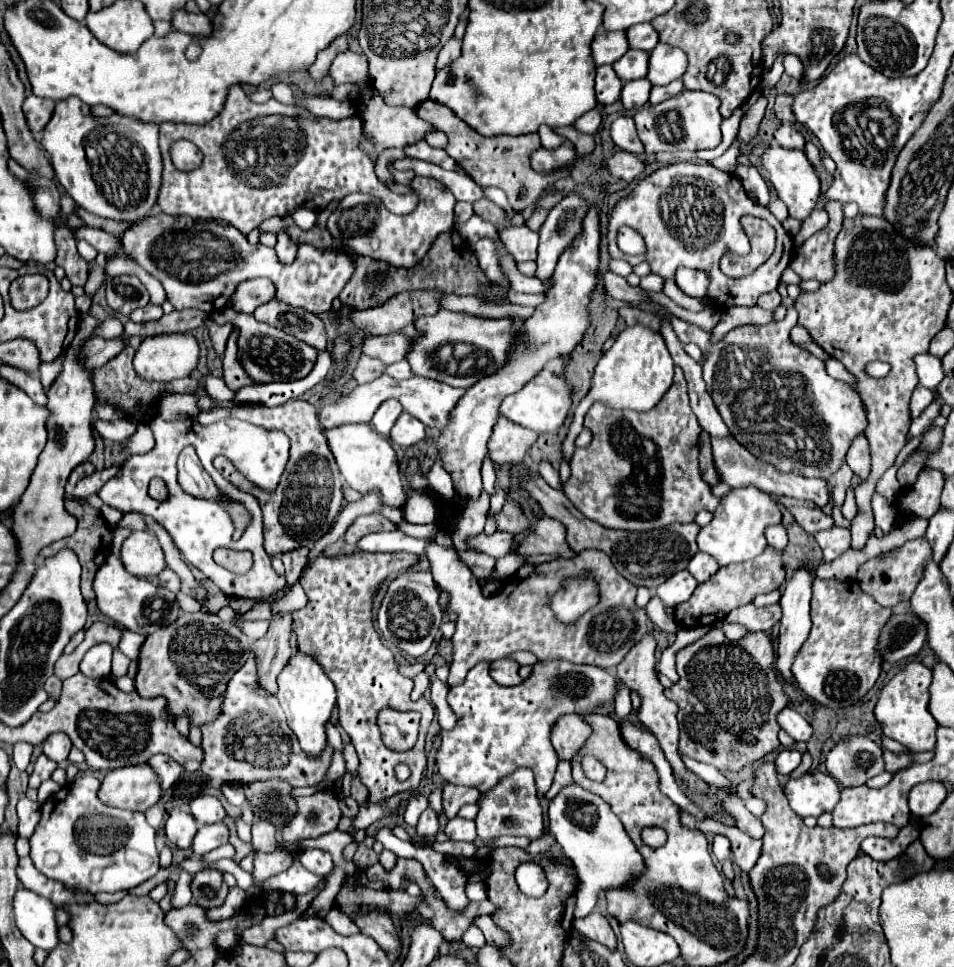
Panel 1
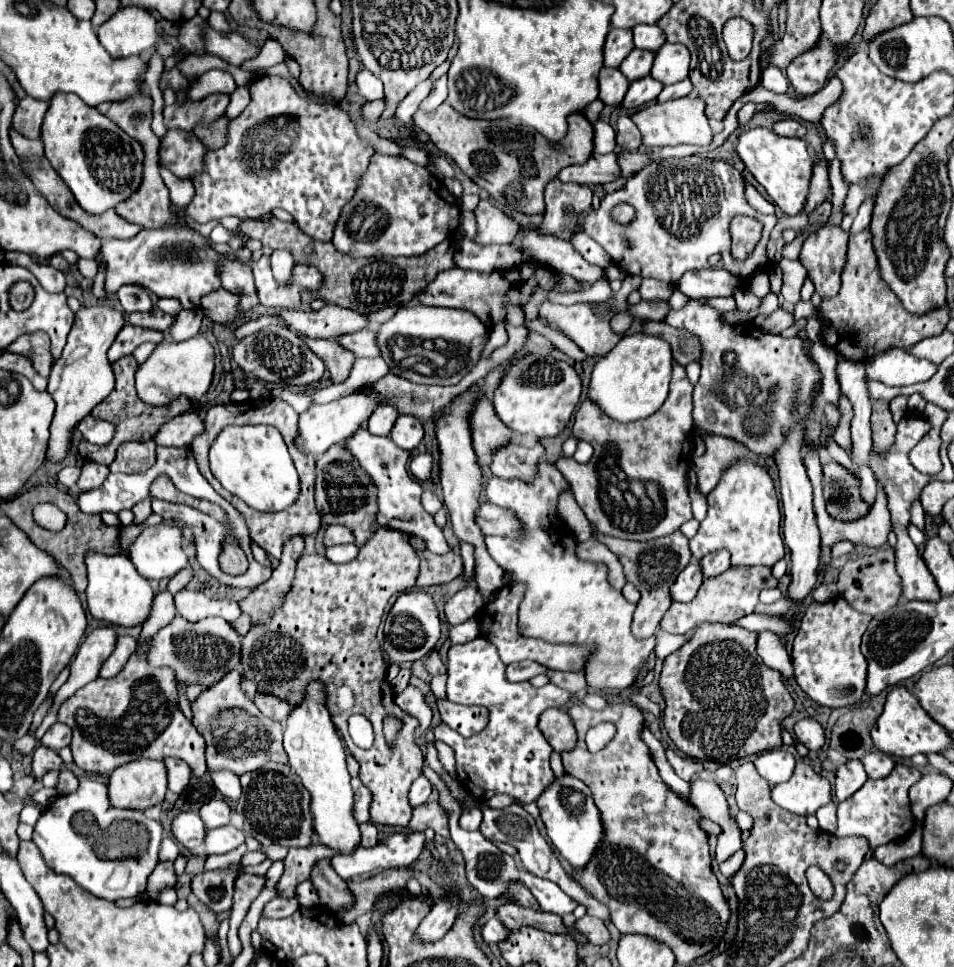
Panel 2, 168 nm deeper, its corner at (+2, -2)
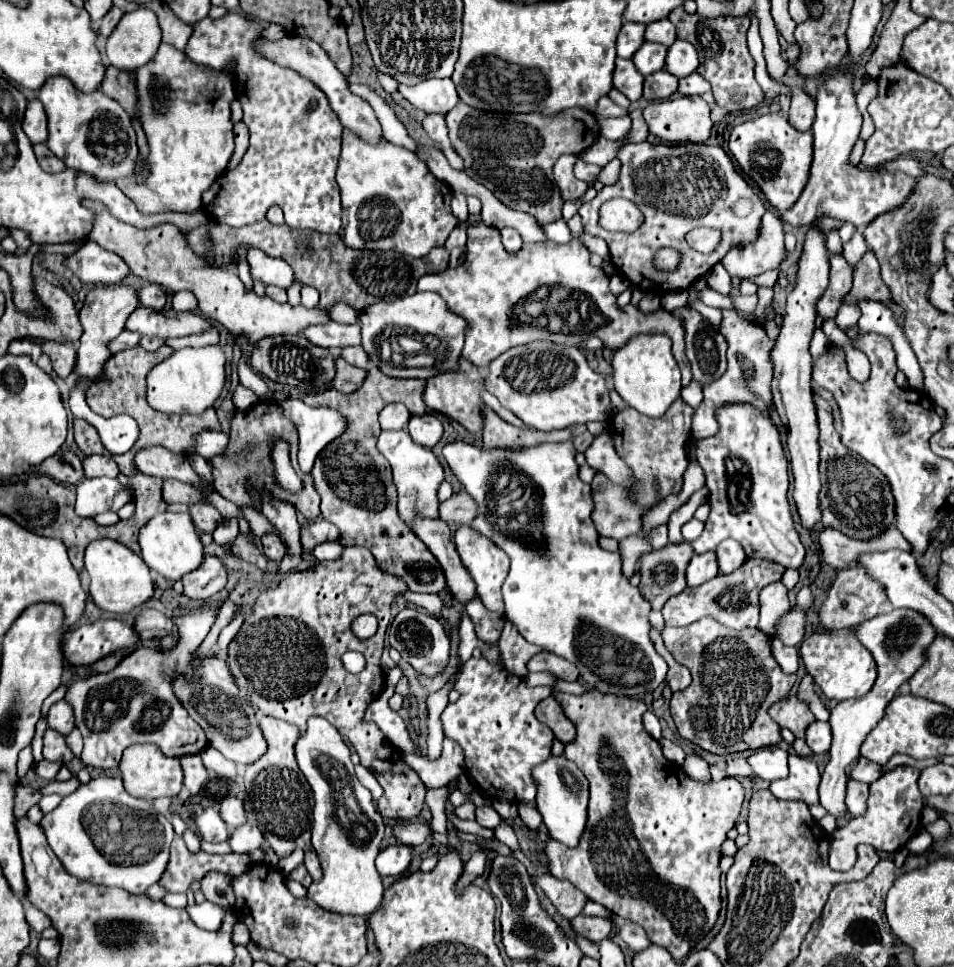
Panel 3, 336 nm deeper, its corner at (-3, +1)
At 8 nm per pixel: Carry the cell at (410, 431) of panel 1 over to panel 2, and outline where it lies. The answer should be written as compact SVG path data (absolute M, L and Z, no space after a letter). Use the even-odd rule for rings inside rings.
M400 414L392 432L390 432L390 438L404 450L414 450L422 438L424 438L424 430L422 430L422 422L420 418L412 416L412 414Z

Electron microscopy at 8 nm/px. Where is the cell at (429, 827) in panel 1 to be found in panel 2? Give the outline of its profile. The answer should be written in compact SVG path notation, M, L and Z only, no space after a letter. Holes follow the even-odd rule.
M422 832L392 834L374 848L358 848L348 856L334 856L330 864L344 880L358 874L404 868L420 856L420 852L424 850L424 842L426 838Z

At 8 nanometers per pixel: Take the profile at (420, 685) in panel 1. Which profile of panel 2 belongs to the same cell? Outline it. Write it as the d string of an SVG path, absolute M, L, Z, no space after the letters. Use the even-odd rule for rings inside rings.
M410 684L404 692L396 694L396 704L402 706L408 714L416 716L420 720L420 730L428 730L430 726L430 720L432 720L432 710L428 708L426 700L424 700L424 694L420 692L418 686Z

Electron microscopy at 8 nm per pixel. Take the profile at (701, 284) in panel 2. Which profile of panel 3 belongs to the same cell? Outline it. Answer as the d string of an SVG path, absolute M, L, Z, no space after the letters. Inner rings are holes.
M767 211L761 217L761 229L753 243L731 247L729 253L721 259L725 271L733 277L753 279L769 269L777 269L785 259L785 233L783 223L775 211Z

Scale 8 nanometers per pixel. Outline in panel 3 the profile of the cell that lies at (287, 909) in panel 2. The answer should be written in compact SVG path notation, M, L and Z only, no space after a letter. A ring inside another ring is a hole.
M311 717L307 723L305 735L299 737L295 745L295 755L299 769L303 771L305 779L311 785L315 807L313 807L313 847L319 855L323 879L319 883L313 883L309 887L307 897L315 901L321 909L335 913L335 915L361 915L369 917L375 911L383 909L383 883L375 869L375 857L381 851L383 841L383 817L379 815L377 807L373 805L369 789L365 789L359 779L355 777L353 763L351 763L351 751L345 745L339 731L327 723L327 719ZM345 781L349 781L355 799L359 801L361 809L369 819L375 823L375 837L365 845L355 845L351 835L341 827L335 815L335 791L345 789Z

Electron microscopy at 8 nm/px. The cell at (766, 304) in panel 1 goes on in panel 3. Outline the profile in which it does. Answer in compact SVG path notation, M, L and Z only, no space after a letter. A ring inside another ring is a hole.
M731 295L731 299L733 299L733 307L743 313L753 313L757 305L757 295Z

